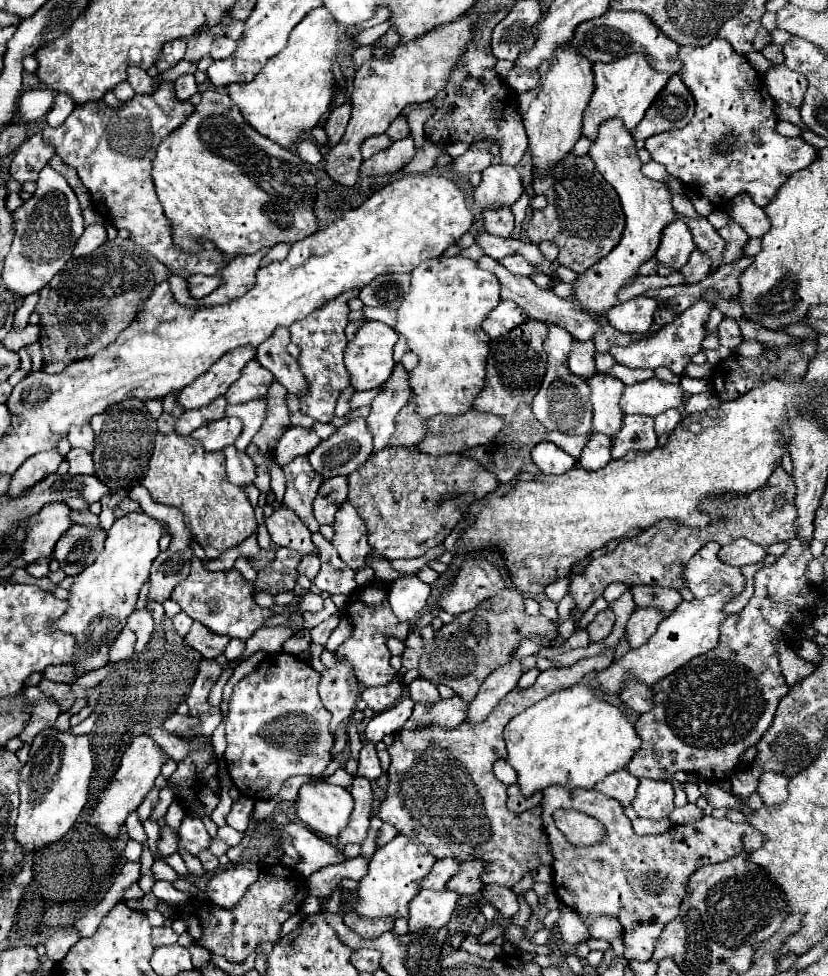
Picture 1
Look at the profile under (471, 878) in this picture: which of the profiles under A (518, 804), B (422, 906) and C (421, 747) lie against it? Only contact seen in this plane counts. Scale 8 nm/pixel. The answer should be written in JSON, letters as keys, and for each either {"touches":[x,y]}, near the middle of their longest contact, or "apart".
{"A":"apart","B":{"touches":[454,890]},"C":{"touches":[484,869]}}

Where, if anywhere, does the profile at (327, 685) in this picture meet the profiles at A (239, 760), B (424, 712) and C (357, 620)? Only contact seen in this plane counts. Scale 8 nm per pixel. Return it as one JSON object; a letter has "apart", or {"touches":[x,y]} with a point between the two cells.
{"A":{"touches":[324,705]},"B":"apart","C":{"touches":[351,669]}}

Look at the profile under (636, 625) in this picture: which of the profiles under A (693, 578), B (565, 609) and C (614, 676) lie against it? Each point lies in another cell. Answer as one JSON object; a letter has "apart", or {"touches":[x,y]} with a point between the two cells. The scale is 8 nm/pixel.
{"A":"apart","B":"apart","C":{"touches":[650,637]}}

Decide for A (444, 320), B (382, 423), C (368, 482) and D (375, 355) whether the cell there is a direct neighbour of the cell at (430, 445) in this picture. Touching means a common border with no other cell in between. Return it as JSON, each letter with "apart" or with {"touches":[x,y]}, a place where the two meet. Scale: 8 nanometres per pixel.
{"A":{"touches":[450,414]},"B":"apart","C":{"touches":[436,454]},"D":"apart"}

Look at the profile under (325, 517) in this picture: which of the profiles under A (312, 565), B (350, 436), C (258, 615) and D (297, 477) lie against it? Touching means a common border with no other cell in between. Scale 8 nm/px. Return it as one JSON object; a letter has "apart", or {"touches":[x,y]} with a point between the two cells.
{"A":"apart","B":{"touches":[335,476]},"C":"apart","D":{"touches":[312,504]}}

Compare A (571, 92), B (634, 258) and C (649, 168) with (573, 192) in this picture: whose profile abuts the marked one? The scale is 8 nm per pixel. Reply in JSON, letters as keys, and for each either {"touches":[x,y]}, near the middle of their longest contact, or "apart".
{"A":{"touches":[553,164]},"B":{"touches":[620,206]},"C":"apart"}

